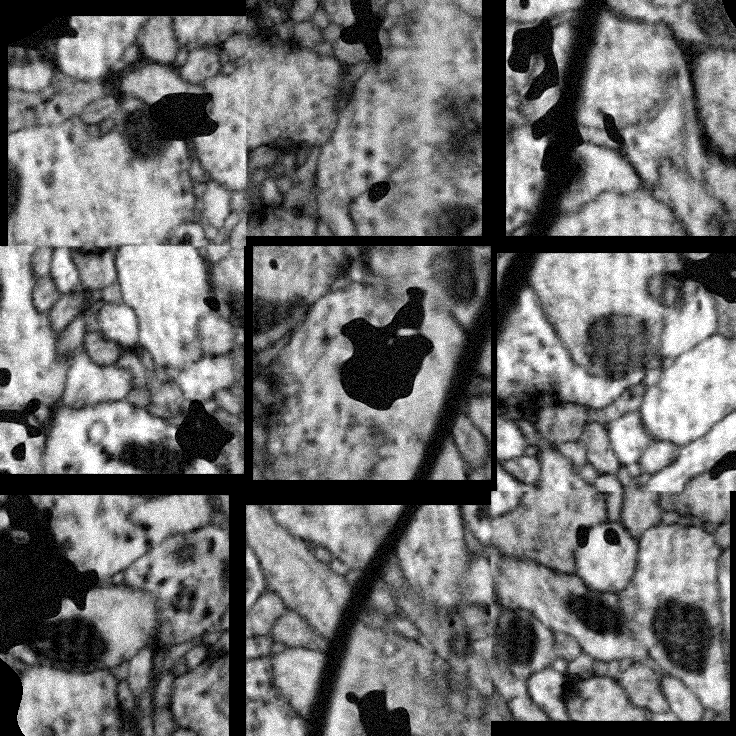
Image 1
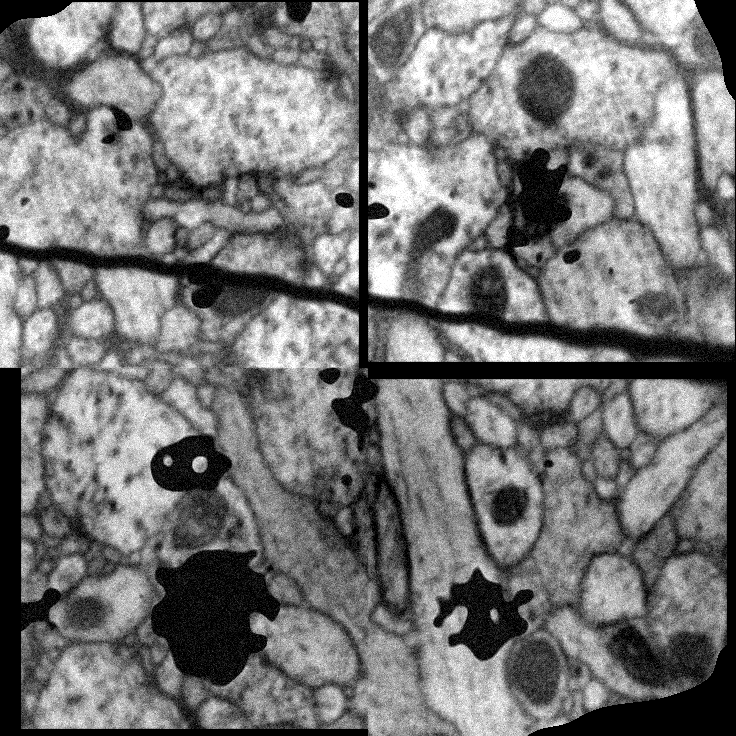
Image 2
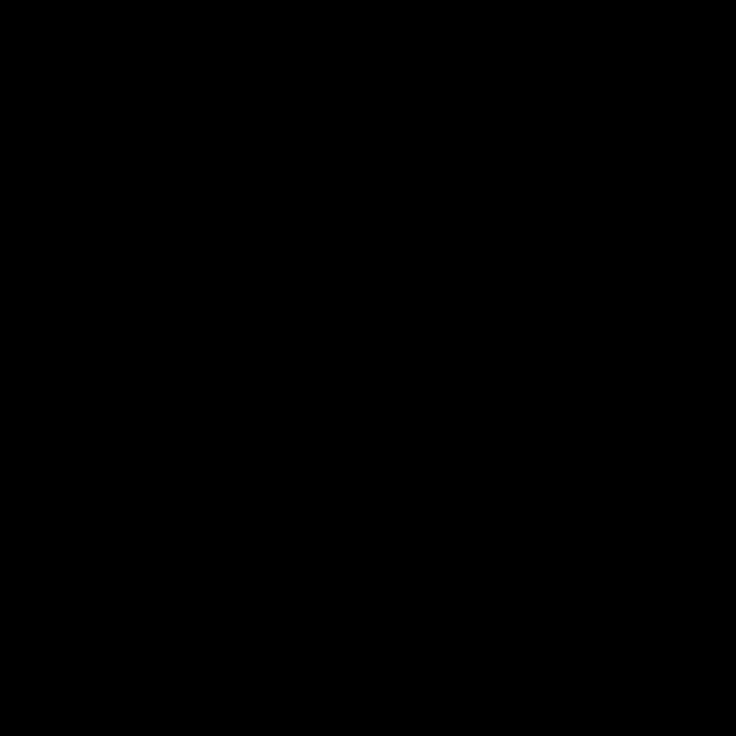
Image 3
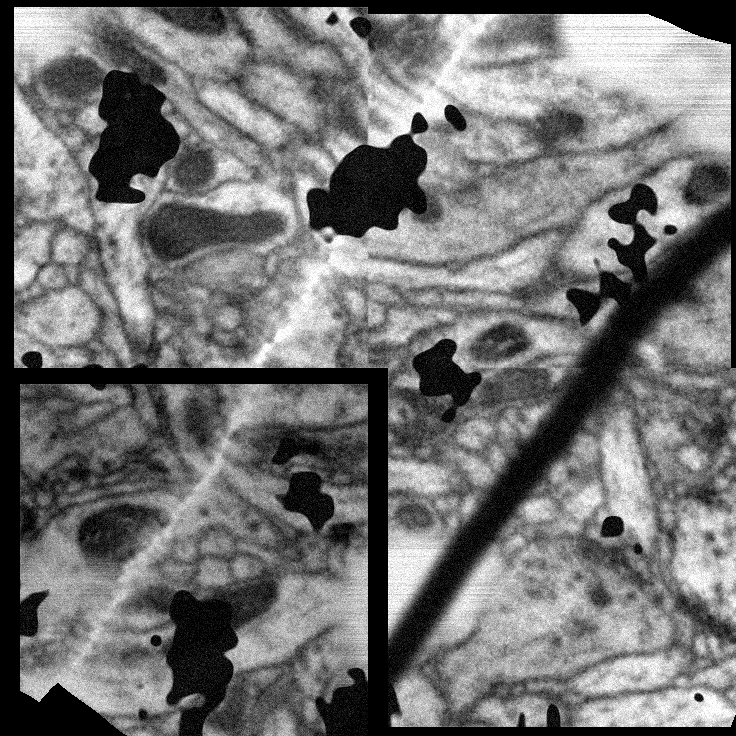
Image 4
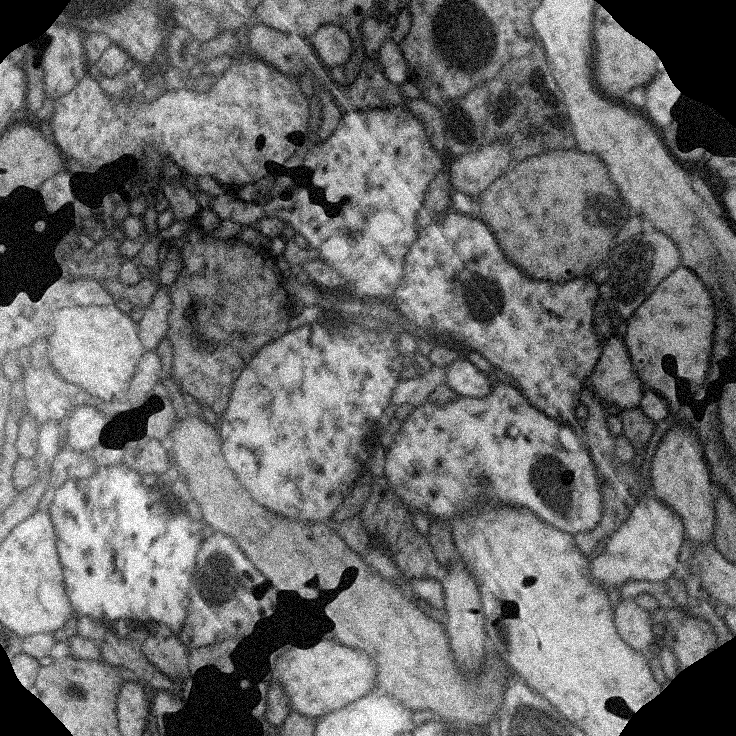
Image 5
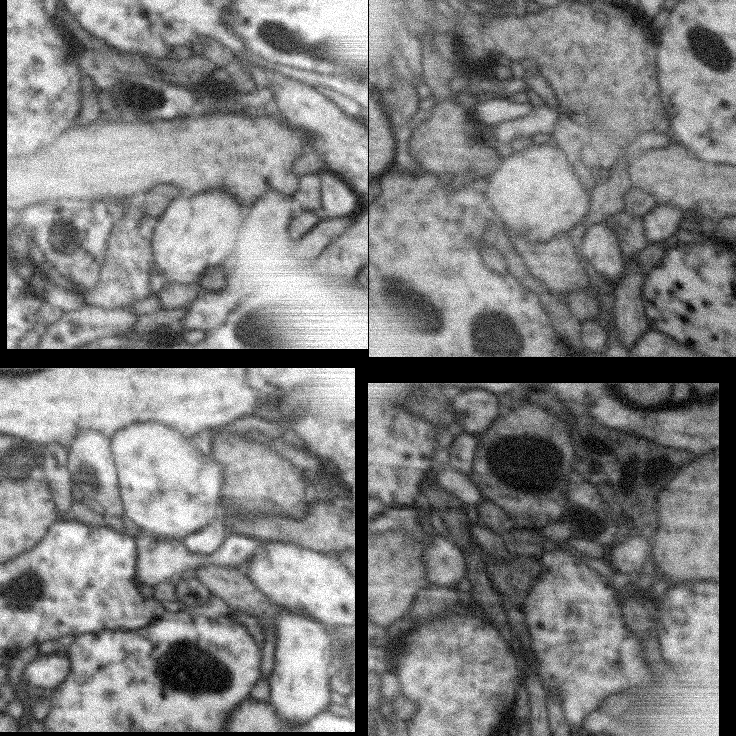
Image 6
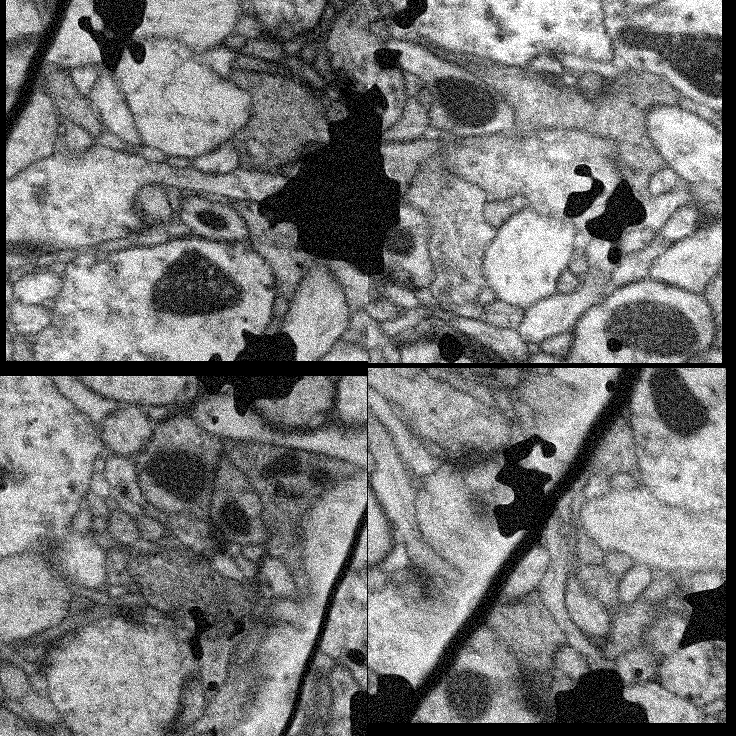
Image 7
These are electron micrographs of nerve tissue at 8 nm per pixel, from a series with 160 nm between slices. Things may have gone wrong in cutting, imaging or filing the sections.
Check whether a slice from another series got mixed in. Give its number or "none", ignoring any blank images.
4

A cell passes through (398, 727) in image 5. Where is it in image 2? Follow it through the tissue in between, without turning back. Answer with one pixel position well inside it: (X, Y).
(330, 702)

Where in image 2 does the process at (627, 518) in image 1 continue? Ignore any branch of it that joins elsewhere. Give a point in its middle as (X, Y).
(652, 551)

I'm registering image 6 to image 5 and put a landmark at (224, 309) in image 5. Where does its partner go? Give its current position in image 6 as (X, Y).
(599, 60)

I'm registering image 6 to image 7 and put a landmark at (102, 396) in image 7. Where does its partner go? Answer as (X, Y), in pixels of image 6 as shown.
(447, 390)

